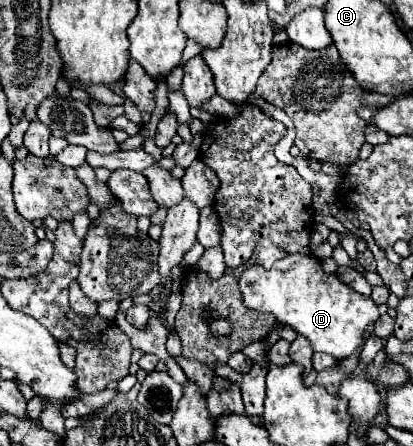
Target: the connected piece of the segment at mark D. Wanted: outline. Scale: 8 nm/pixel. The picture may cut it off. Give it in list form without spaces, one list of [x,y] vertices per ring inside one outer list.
[[[289,253],[275,261],[267,271],[261,265],[251,265],[239,275],[243,305],[257,313],[271,313],[277,323],[293,327],[307,337],[313,351],[329,353],[335,359],[347,359],[363,341],[363,331],[379,319],[377,305],[371,297],[363,297],[333,273],[325,273],[321,263],[311,253]]]

